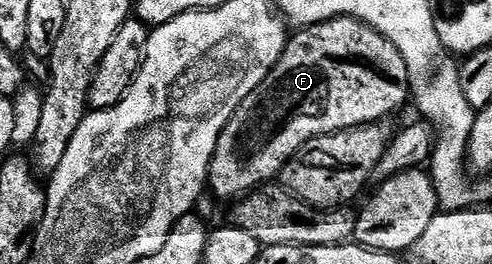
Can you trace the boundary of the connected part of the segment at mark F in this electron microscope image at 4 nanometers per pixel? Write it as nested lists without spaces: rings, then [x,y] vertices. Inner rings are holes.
[[[336,17],[332,21],[323,21],[317,25],[301,28],[289,36],[288,43],[284,46],[284,54],[280,57],[280,62],[272,68],[270,75],[266,75],[266,79],[262,79],[262,83],[258,83],[258,87],[254,87],[254,91],[250,91],[250,95],[246,95],[246,99],[242,99],[242,103],[238,107],[238,111],[234,111],[230,123],[226,123],[226,127],[218,139],[218,147],[214,147],[214,155],[208,168],[207,188],[210,193],[213,193],[216,197],[221,197],[224,201],[229,200],[228,202],[231,202],[233,199],[239,199],[254,189],[275,182],[279,178],[280,170],[284,168],[288,160],[310,139],[327,137],[329,133],[340,133],[344,129],[357,129],[360,125],[375,125],[383,122],[388,119],[384,117],[390,116],[395,109],[403,107],[404,100],[407,97],[409,100],[410,82],[408,80],[406,59],[402,59],[398,47],[394,47],[394,43],[390,43],[378,31],[374,31],[362,21],[354,20],[353,17]]]

